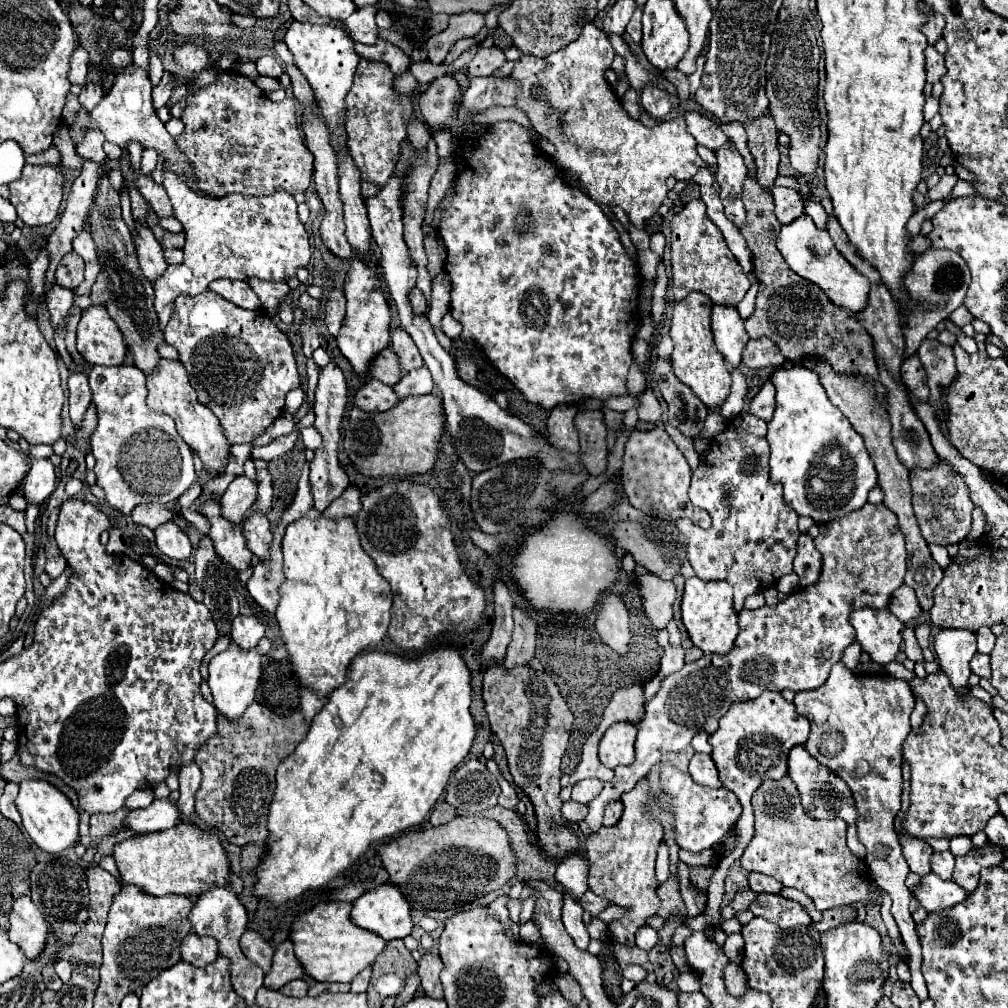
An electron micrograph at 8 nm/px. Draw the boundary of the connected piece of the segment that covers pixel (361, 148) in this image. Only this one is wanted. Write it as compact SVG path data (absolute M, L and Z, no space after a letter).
M360 60L354 76L354 84L350 92L346 94L346 106L348 106L348 148L350 154L362 174L364 180L370 180L378 186L384 186L388 178L394 172L396 160L400 156L400 144L406 140L406 124L404 114L410 114L414 110L412 102L408 98L402 98L392 88L394 74L384 62L368 62Z

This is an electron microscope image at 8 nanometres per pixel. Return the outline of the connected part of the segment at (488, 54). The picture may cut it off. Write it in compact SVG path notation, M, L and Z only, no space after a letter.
M480 48L476 56L468 62L468 76L490 76L494 70L504 66L506 58L502 48Z

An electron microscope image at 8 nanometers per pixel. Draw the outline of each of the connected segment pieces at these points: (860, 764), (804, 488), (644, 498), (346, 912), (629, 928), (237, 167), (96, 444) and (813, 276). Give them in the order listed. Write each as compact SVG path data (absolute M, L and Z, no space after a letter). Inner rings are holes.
M838 662L832 666L828 680L820 688L796 694L794 706L796 706L796 712L806 716L812 724L810 736L808 736L804 748L808 748L808 754L812 758L820 760L820 764L824 764L824 768L828 768L836 776L840 776L848 784L848 788L856 800L856 810L860 816L860 820L856 824L858 840L866 846L868 872L870 872L872 880L884 892L888 892L888 896L892 898L892 916L900 928L906 948L910 950L910 964L908 964L910 974L912 974L910 986L914 988L914 992L920 1000L926 1000L928 992L926 992L926 984L924 984L924 978L920 972L920 962L922 962L920 942L918 942L918 934L916 934L916 922L912 920L910 910L908 910L912 896L904 884L910 870L900 852L898 834L894 832L894 824L892 824L894 816L900 810L900 796L902 796L902 784L904 784L904 780L902 780L902 742L906 740L906 736L910 732L910 714L914 710L914 694L910 690L910 686L902 679L890 675L854 674L842 662Z
M802 366L780 368L770 374L770 382L776 388L776 414L768 422L768 444L772 450L770 480L784 486L786 504L798 516L808 516L818 524L844 518L848 512L862 508L868 492L876 486L874 464L864 448L862 436L830 404L816 372ZM826 454L830 458L824 462L822 458Z
M656 426L652 430L634 430L624 446L624 458L622 458L622 486L630 500L630 504L638 510L642 510L648 516L656 516L660 520L678 520L678 518L690 518L700 528L710 528L710 516L706 510L696 508L688 500L688 484L690 484L690 466L678 446L672 442L668 432L662 426Z
M322 902L300 914L292 924L290 940L294 954L304 972L316 982L352 982L360 970L374 964L376 956L386 946L386 940L380 936L352 924L350 908L350 902Z
M640 780L630 792L622 796L624 814L620 822L610 828L602 826L584 842L586 856L590 862L588 886L594 894L626 910L626 914L620 920L612 920L608 924L608 930L614 940L629 947L635 945L636 932L642 926L646 926L646 920L656 916L660 908L660 898L656 894L658 882L654 874L654 864L662 840L662 826L644 812L646 798L648 798L648 784Z
M186 40L174 48L174 62L182 66L182 80L188 86L186 92L186 108L182 108L180 120L184 122L184 132L176 136L176 148L184 152L184 156L194 164L194 178L188 186L204 196L222 198L226 194L248 194L248 196L270 196L274 192L298 194L306 192L312 182L312 162L314 156L306 148L298 126L296 126L296 102L292 98L284 98L282 102L272 102L250 78L236 72L220 72L214 82L202 86L198 92L190 92L196 76L206 70L208 50L196 42Z
M134 364L94 366L88 374L88 382L92 388L92 404L96 406L98 414L98 424L90 434L90 446L96 458L96 484L106 492L106 502L122 514L130 514L132 508L142 502L174 502L184 490L188 490L196 482L190 446L176 432L174 420L170 416L166 416L164 412L152 412L146 406L148 390L144 380L144 372L140 372Z
M802 214L792 224L782 226L776 236L776 248L788 262L790 270L810 280L812 284L820 286L820 290L824 290L826 296L832 300L832 304L838 304L838 308L848 308L850 312L856 312L856 314L866 308L868 292L870 292L868 278L864 278L852 268L852 264L834 248L830 234L826 230L816 228L810 216Z

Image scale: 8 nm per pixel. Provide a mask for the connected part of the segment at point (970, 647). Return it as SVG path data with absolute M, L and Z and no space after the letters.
M948 628L940 630L934 636L934 652L938 656L938 664L950 676L952 686L964 694L968 686L970 660L976 654L976 634L964 628Z

